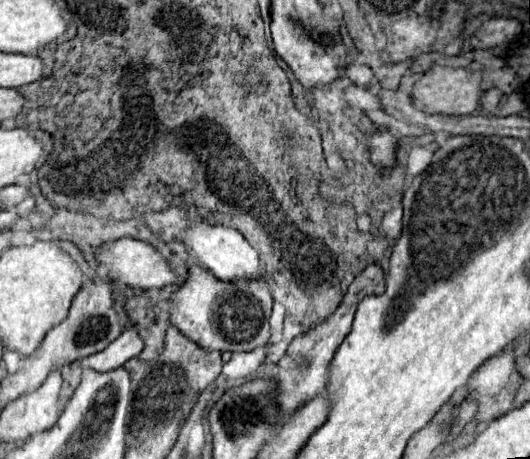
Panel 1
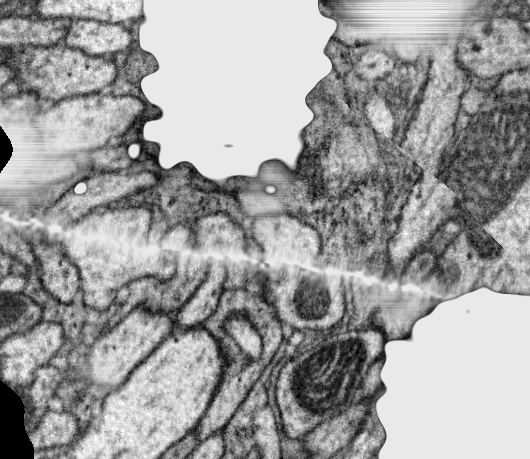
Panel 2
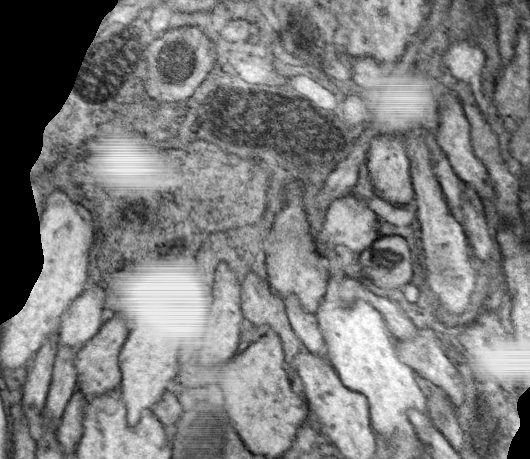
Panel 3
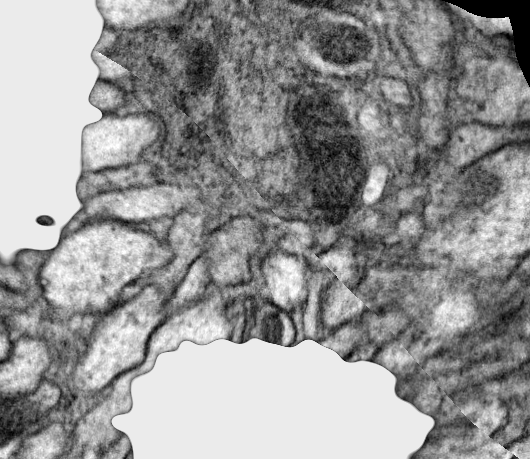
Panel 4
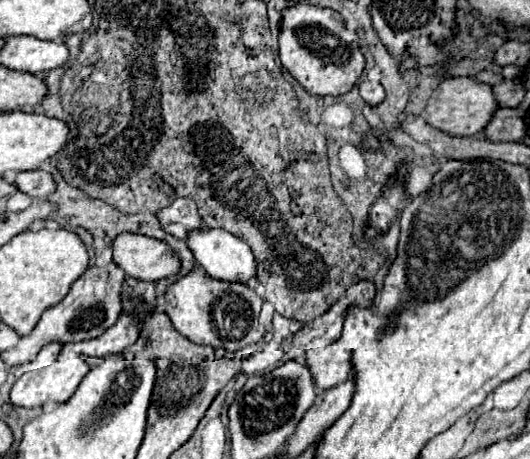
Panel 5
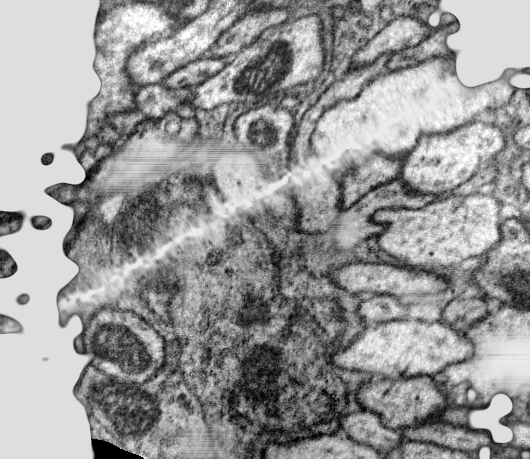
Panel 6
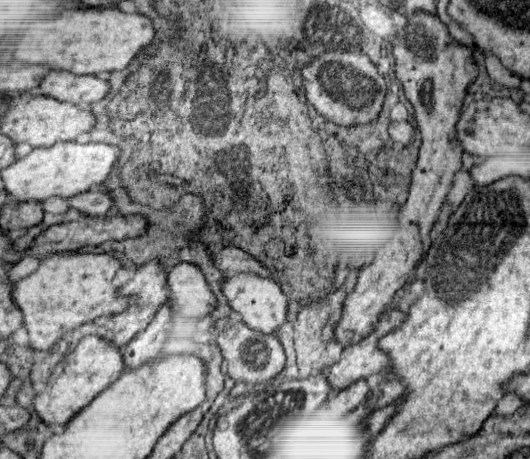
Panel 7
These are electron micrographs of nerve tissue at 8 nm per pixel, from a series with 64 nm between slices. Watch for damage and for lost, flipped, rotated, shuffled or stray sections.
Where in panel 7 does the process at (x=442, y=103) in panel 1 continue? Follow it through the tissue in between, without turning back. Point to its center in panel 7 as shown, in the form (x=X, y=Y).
(x=490, y=127)

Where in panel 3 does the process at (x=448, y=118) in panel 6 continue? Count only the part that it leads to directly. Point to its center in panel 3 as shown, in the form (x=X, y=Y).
(x=357, y=343)

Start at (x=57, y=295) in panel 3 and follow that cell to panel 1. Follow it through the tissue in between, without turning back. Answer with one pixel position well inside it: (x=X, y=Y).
(x=9, y=21)

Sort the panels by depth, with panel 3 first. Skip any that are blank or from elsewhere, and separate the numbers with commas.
3, 4, 6, 7, 2, 5, 1

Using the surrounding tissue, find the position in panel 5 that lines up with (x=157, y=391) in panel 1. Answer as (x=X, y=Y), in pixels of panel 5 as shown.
(x=178, y=384)

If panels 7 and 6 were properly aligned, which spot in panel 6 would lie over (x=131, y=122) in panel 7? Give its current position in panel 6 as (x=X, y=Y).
(x=338, y=383)

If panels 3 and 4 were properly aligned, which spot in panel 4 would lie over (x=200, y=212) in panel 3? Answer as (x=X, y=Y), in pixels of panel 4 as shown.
(x=216, y=127)

